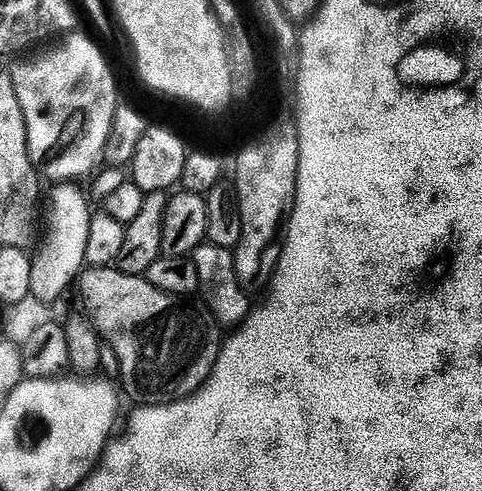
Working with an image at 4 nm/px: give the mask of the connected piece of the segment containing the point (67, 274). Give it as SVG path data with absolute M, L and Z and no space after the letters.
M60 186L52 198L50 216L46 222L48 230L44 232L33 258L32 275L29 283L30 294L47 307L53 307L66 292L68 286L79 277L86 264L86 246L93 218L85 196L74 186Z

